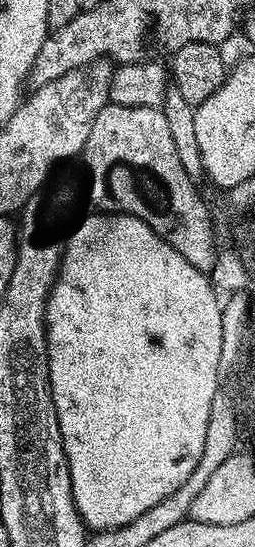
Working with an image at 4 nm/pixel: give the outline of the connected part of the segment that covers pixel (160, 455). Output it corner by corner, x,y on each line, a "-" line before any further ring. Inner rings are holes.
93,211
90,217
83,218
75,225
64,242
61,269
53,282
49,302
45,304
49,382
53,385
53,402
59,419
59,431
63,435
63,451
69,464
75,507
86,530
118,529
174,493
185,482
187,475
195,471
199,455
203,455
203,443
207,439
207,415
211,415
211,399
215,395
219,375
219,351
223,347
223,306
216,302
210,278
191,267
191,263
187,263
187,259
183,259
175,247
168,245
156,231
137,217
131,217
128,213

